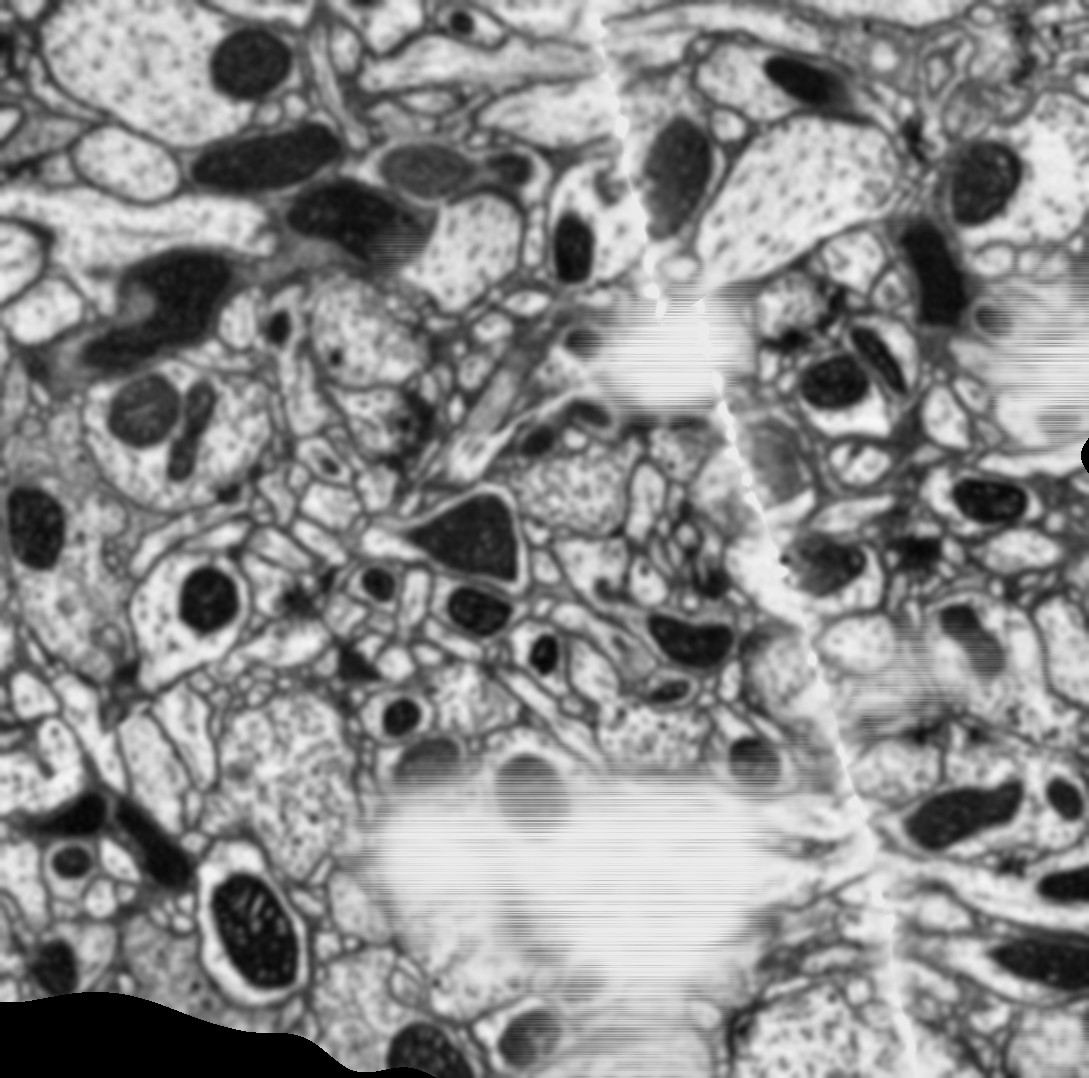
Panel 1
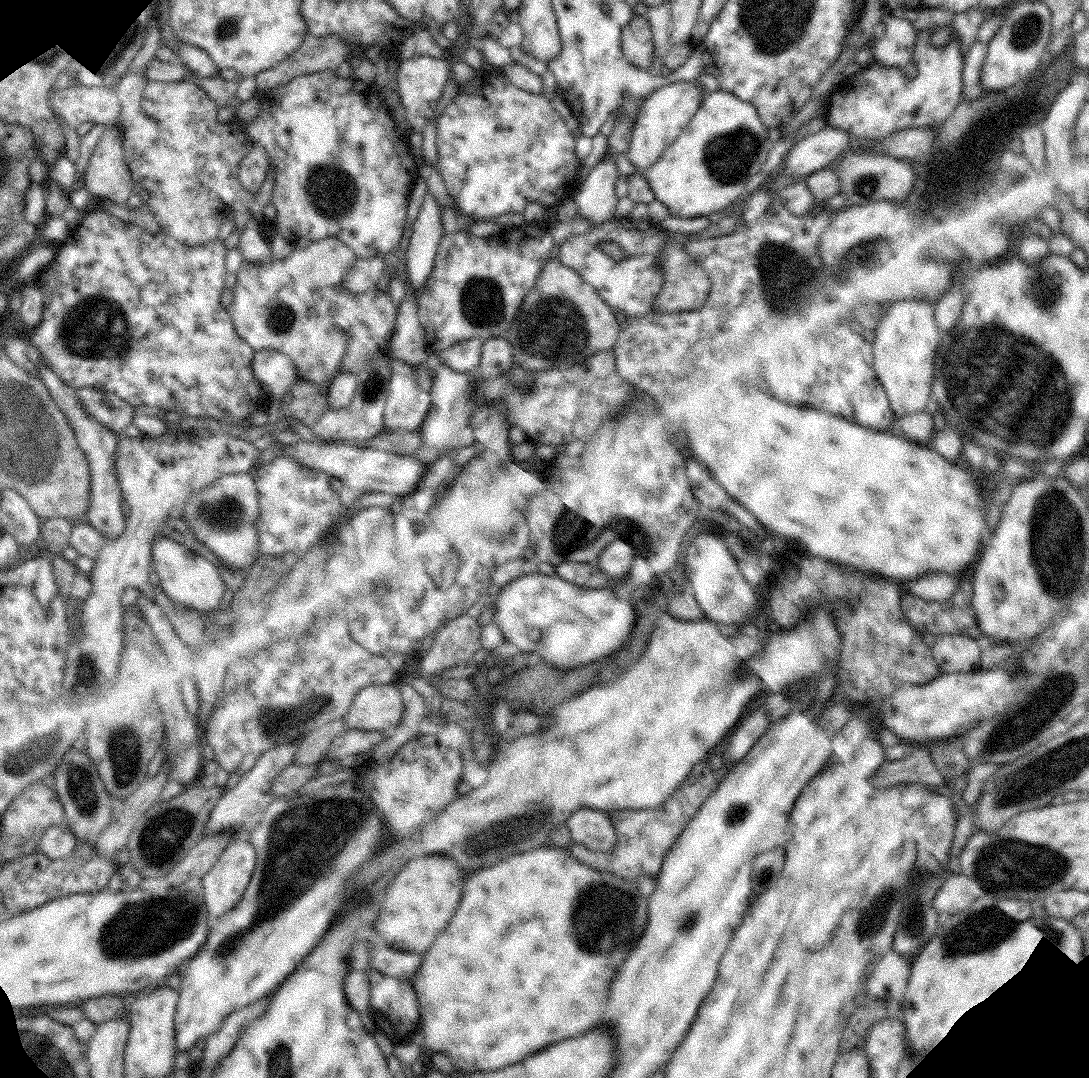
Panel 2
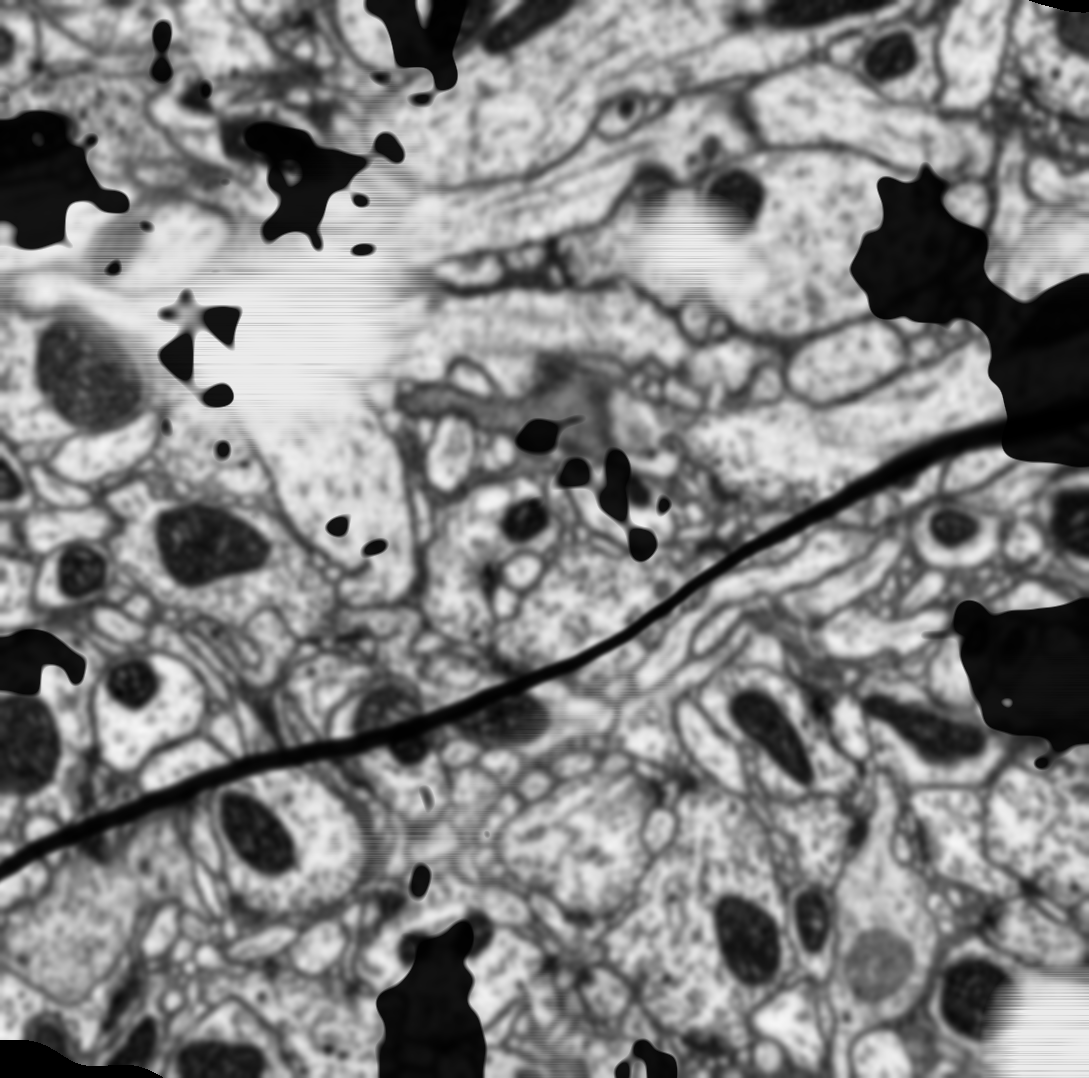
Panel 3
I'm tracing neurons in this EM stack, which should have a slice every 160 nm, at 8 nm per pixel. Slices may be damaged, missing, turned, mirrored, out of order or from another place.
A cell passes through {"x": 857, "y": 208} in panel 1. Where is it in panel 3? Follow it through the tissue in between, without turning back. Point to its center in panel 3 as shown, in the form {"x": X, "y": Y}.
{"x": 329, "y": 439}

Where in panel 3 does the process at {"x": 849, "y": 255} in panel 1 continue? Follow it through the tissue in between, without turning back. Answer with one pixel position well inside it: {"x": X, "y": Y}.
{"x": 87, "y": 458}

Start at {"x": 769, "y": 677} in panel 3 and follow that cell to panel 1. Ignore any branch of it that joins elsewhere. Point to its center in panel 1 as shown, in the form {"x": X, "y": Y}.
{"x": 273, "y": 592}

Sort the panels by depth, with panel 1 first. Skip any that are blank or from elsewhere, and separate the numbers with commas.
1, 2, 3

